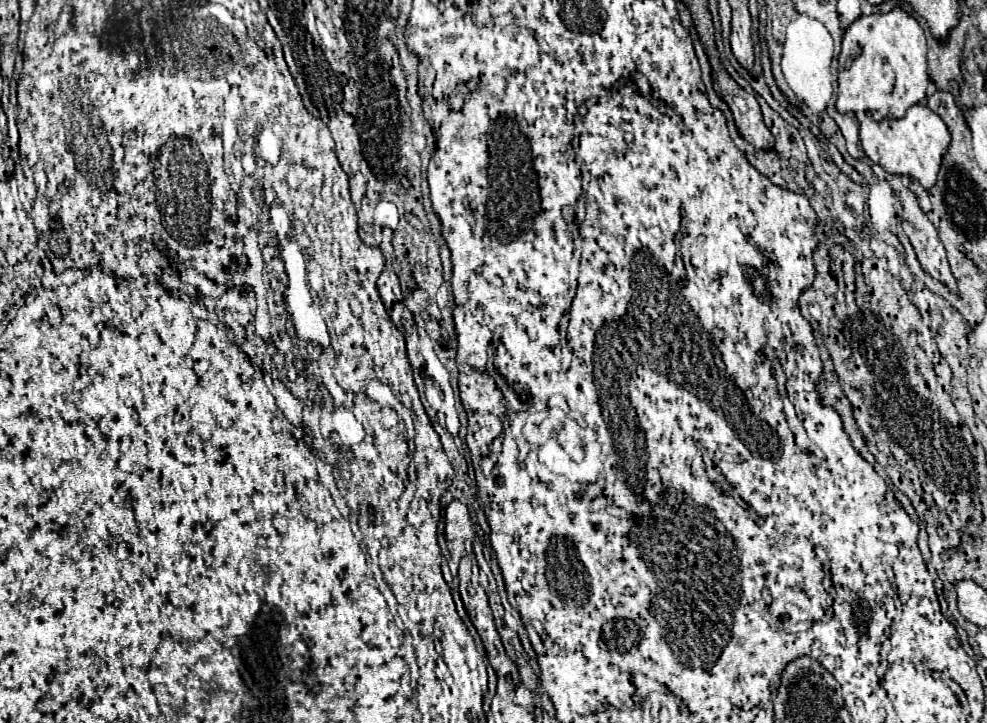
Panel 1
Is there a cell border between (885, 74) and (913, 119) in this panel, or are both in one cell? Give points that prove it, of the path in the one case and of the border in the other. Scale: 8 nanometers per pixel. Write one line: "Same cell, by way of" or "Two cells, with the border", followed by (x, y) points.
Two cells, with the border (863, 115), (871, 113), (875, 121), (882, 121), (886, 118), (897, 120), (904, 117), (908, 108), (922, 103)

